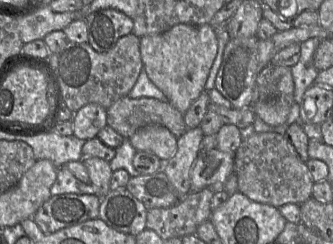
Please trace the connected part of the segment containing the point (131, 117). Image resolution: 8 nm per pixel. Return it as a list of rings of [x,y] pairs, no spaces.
[[[124,96],[106,109],[107,126],[124,139],[129,139],[139,129],[148,125],[161,125],[177,138],[186,130],[183,114],[168,101],[154,98]]]

